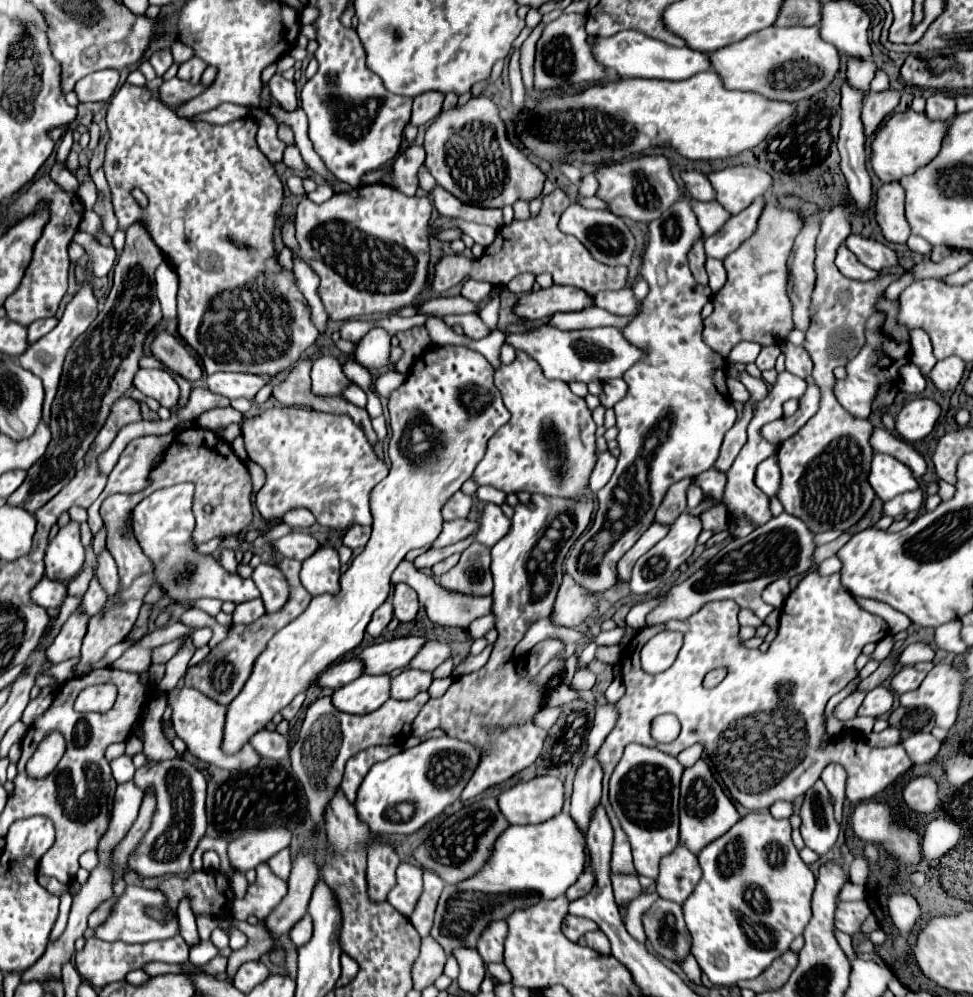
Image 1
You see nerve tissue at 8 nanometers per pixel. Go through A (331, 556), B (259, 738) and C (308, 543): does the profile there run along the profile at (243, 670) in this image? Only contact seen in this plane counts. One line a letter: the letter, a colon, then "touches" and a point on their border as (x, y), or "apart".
A: touches (301, 584)
B: apart
C: touches (285, 555)

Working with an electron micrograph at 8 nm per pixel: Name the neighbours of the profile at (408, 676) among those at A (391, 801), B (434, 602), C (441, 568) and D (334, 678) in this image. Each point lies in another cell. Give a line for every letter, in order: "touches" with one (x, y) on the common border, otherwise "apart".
A: apart
B: apart
C: apart
D: apart

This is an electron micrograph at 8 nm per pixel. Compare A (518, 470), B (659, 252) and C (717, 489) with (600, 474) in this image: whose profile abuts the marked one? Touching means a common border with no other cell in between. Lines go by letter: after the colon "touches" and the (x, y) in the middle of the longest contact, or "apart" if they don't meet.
A: touches (589, 476)
B: touches (610, 477)
C: apart

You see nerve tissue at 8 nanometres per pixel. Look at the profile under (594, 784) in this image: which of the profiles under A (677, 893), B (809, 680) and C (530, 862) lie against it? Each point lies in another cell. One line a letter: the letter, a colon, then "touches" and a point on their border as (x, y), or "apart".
A: apart
B: touches (602, 778)
C: touches (575, 824)

